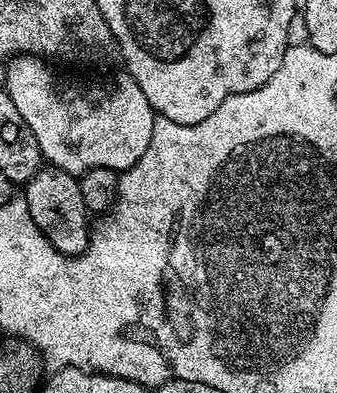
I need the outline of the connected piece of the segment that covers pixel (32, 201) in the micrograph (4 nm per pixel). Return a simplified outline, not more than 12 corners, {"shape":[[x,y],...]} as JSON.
{"shape":[[47,164],[25,184],[33,224],[62,254],[91,239],[80,179]]}

